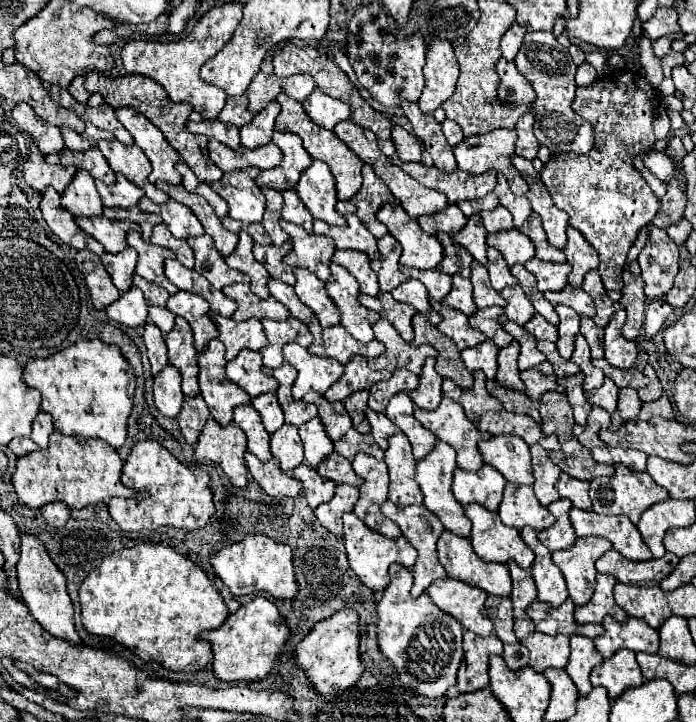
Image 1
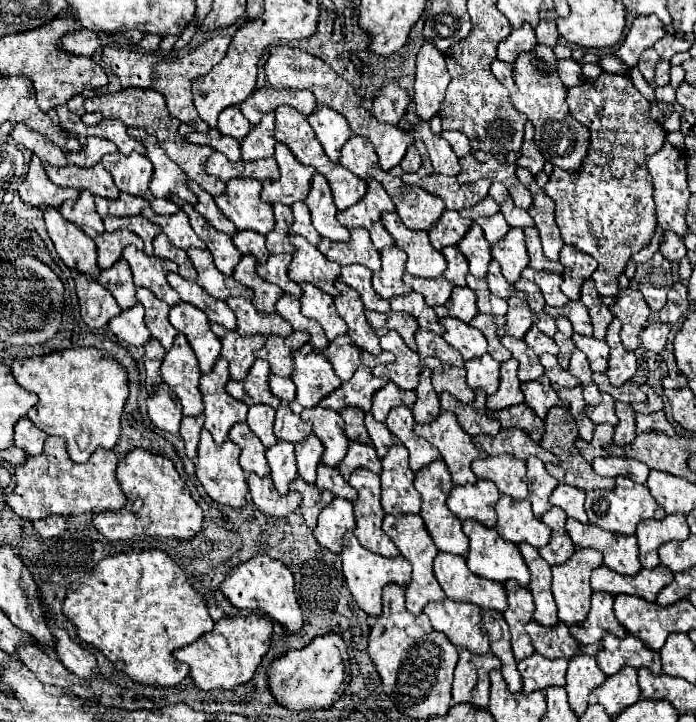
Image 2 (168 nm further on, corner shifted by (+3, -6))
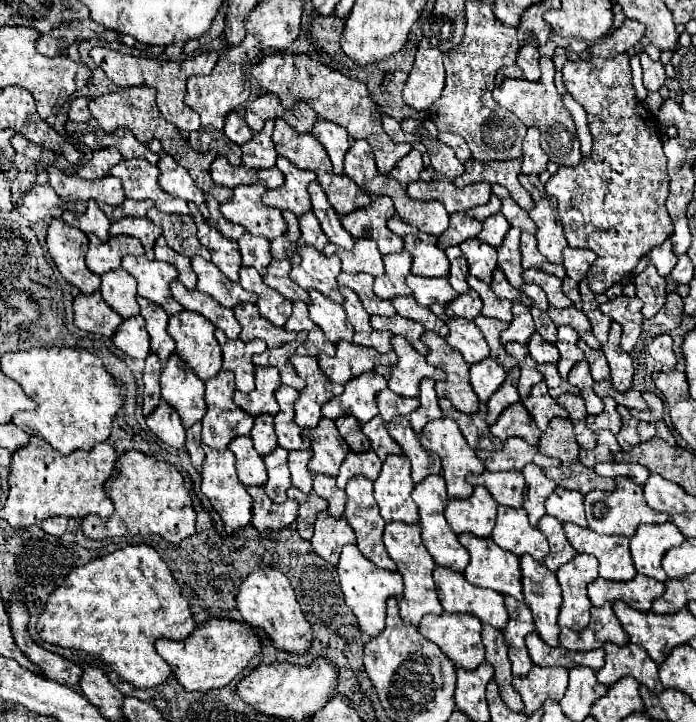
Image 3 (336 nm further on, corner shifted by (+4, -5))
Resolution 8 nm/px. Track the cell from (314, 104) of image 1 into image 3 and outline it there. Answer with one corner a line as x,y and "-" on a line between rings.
318,119
310,131
326,149
330,161
332,161
332,167
334,167
334,173
344,173
342,171
342,161
344,161
344,155
346,151
350,149
350,135
348,131
344,131
340,125
336,123
328,123
326,119

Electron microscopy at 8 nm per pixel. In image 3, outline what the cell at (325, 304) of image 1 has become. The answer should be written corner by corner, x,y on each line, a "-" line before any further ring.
310,289
308,293
310,293
310,305
308,305
310,319
324,331
324,335
332,343
338,343
340,339
352,341
354,329
346,321
346,313
344,313
342,305
334,303
326,295
318,293
316,289

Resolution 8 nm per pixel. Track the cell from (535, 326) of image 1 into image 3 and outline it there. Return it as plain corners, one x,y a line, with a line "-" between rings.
538,333
532,335
532,339
528,343
528,351
536,363
550,363
550,361
556,363
558,361
558,349
554,345
550,345
548,341
544,341

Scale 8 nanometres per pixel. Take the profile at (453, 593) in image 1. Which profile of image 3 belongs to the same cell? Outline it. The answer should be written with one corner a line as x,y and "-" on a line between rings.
424,615
418,625
420,633
434,641
456,667
476,669
484,661
482,623
472,615

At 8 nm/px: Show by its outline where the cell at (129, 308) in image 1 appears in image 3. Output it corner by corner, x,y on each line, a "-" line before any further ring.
140,315
124,319
112,337
116,347
134,359
146,359
150,355
148,331
144,331
144,319

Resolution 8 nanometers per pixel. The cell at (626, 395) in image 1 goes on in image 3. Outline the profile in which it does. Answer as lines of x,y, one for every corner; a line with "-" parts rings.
618,405
618,413
620,413
620,417
622,417
622,429
620,429
620,433
616,435
616,439
618,439
620,447
622,447
622,451
630,451
636,443
640,443
640,437
638,437
638,433
636,433
638,419
632,417
630,411
628,411
626,407
622,407
622,405

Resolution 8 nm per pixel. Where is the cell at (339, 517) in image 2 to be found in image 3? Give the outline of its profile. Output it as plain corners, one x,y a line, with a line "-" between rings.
322,511
314,523
314,537
310,539
312,549
326,559
328,563
336,565
338,555
346,543
356,543
356,535
344,517
332,519
328,511

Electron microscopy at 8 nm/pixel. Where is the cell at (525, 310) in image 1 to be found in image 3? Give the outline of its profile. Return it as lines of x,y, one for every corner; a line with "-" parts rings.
514,303
512,315
514,315
514,319
512,319
510,327
502,333
502,343
516,341
516,343
526,345
530,341
530,335
534,333
534,321
532,321
530,309
524,307
522,303

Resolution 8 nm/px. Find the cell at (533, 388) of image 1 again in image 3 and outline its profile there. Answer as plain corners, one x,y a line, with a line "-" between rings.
540,381
536,387
532,387
528,399
522,399
522,403
530,411
530,415
534,417
536,425
542,431
546,431
552,417
556,417
556,415
566,415
568,417
568,411
564,411
564,407
560,407
556,403
556,399
552,399
548,395
548,389
544,387
544,381

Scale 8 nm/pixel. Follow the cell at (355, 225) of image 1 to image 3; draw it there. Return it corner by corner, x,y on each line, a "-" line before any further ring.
358,239
352,251
338,249
336,255
342,261
344,273
370,273
374,277
384,275
382,255
372,239

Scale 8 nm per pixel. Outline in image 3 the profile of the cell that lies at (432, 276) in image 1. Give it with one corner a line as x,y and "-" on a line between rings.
408,275
406,277
408,287
412,289
414,299
424,305
430,307
432,303
450,303
458,293
452,291
452,285
448,283
446,277
418,277
418,275

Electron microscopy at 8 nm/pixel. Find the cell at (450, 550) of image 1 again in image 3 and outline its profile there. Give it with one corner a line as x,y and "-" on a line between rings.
440,565
434,567
434,581
444,611
472,613
482,623
490,623
496,629
506,627
508,611
504,607
504,597
498,591
476,587
468,583
462,573

